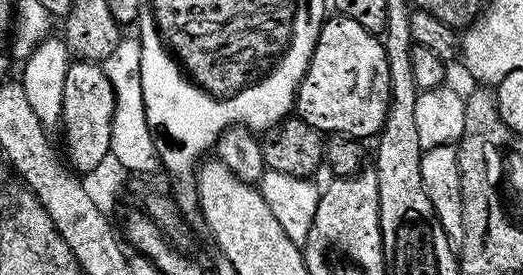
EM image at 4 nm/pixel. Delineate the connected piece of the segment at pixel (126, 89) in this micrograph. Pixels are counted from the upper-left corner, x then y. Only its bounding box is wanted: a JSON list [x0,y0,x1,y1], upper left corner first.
[103,36,159,174]

